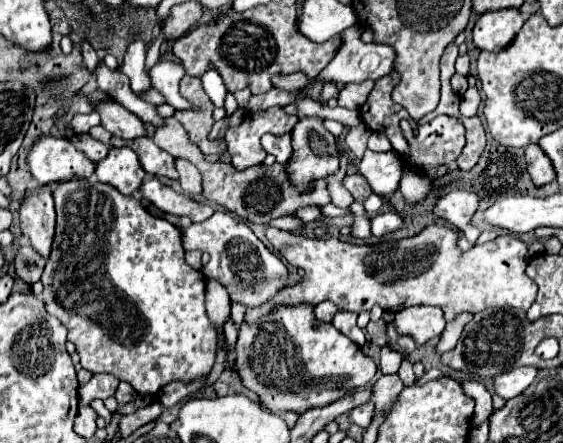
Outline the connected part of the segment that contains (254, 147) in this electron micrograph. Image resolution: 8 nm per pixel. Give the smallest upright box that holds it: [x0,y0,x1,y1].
[226,107,296,169]

